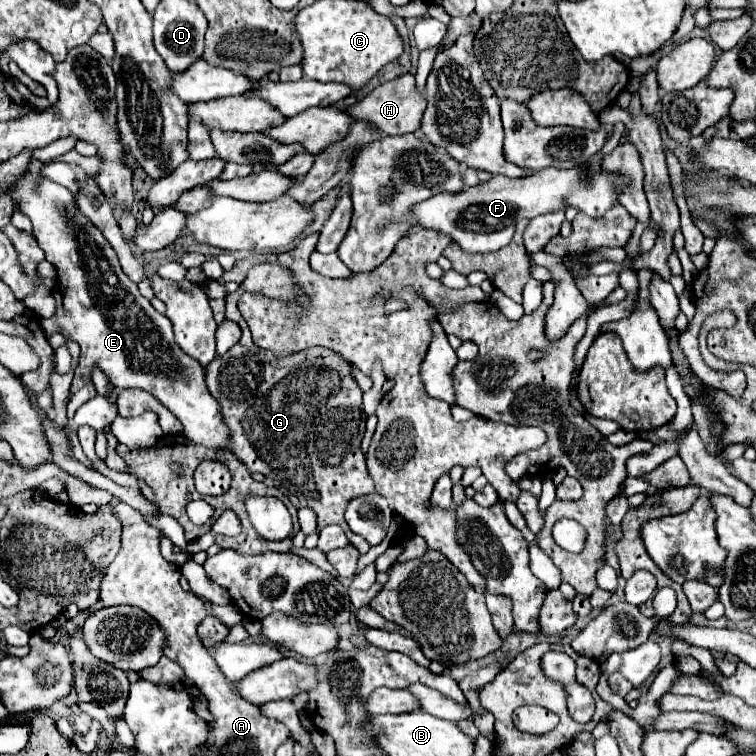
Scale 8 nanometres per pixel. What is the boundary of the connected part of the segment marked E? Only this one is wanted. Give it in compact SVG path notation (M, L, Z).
M39 161L29 163L27 173L13 183L15 191L11 191L9 195L13 197L15 203L19 201L21 211L31 219L33 235L35 235L39 247L45 251L45 259L57 269L57 275L59 275L59 281L55 287L57 311L53 317L42 319L41 327L45 329L47 339L50 338L51 333L59 331L59 333L71 337L73 341L77 341L81 347L79 367L75 371L75 379L71 385L73 397L67 405L67 417L71 419L75 409L95 395L95 387L91 381L91 367L97 365L105 375L111 377L115 387L119 387L119 389L141 387L141 389L153 393L183 423L185 437L189 437L191 441L197 441L209 449L217 449L217 451L223 449L227 445L229 431L221 419L219 403L209 395L209 391L205 387L205 369L195 359L185 355L179 349L179 345L173 341L173 331L171 331L169 319L163 313L159 313L157 309L153 309L149 299L145 299L137 291L137 285L131 283L129 277L121 271L117 255L111 249L111 245L107 243L107 239L75 207L75 195L67 187L61 187L61 185L37 175L41 165L43 163L39 163Z

